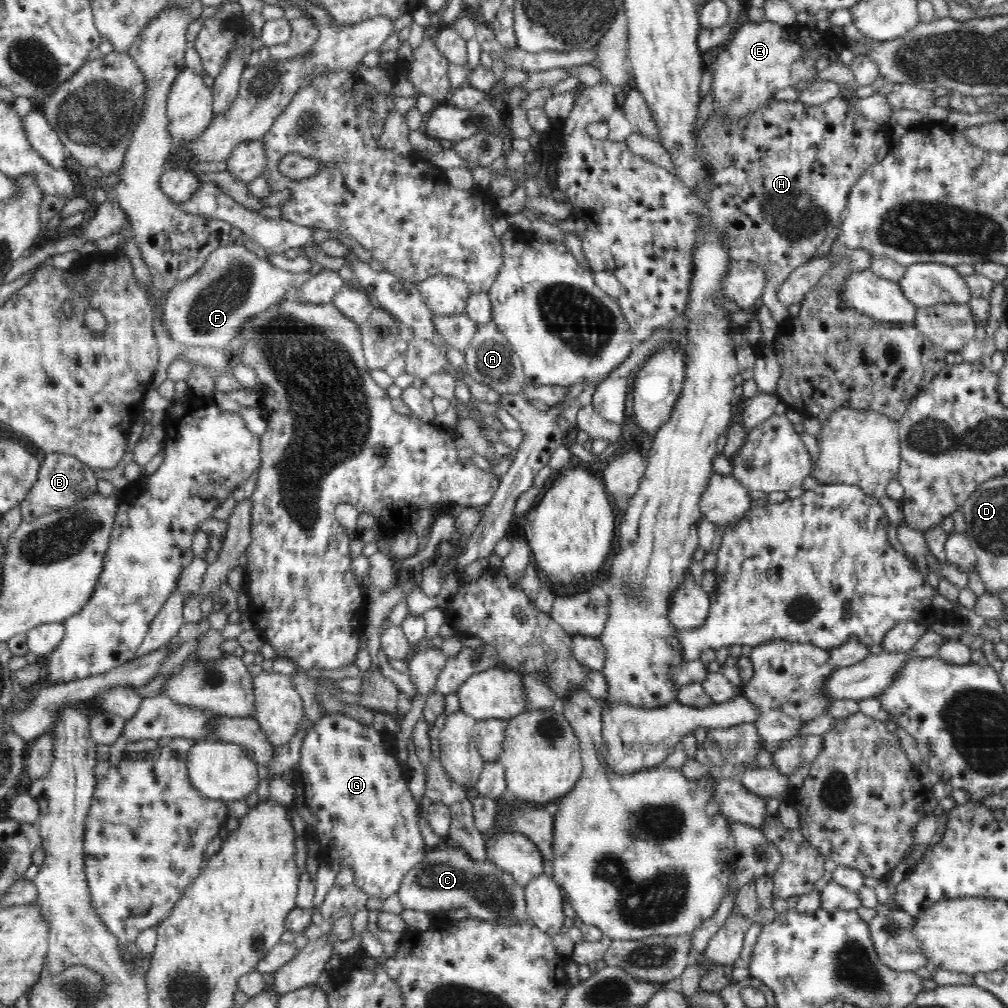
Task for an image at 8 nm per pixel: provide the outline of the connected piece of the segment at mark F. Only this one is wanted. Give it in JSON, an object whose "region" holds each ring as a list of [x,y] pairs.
{"region":[[[234,242],[228,246],[219,246],[207,256],[205,261],[204,266],[196,274],[168,290],[166,303],[163,306],[162,324],[168,331],[168,335],[176,342],[184,346],[194,346],[194,348],[211,346],[225,349],[242,332],[242,326],[246,320],[258,316],[272,304],[287,298],[292,291],[297,291],[297,288],[312,276],[310,271],[294,274],[276,268],[268,258],[264,259],[248,250],[244,245]]]}

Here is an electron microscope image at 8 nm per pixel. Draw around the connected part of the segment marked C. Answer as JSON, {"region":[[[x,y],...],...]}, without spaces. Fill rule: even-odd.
{"region":[[[446,847],[443,850],[431,850],[425,854],[424,860],[419,862],[402,880],[397,892],[400,902],[405,909],[421,910],[426,913],[436,913],[440,910],[464,910],[468,911],[468,917],[496,924],[504,918],[515,918],[521,922],[526,920],[526,899],[524,899],[524,887],[514,881],[514,877],[498,867],[498,865],[486,860],[476,861],[464,851],[464,849]]]}

